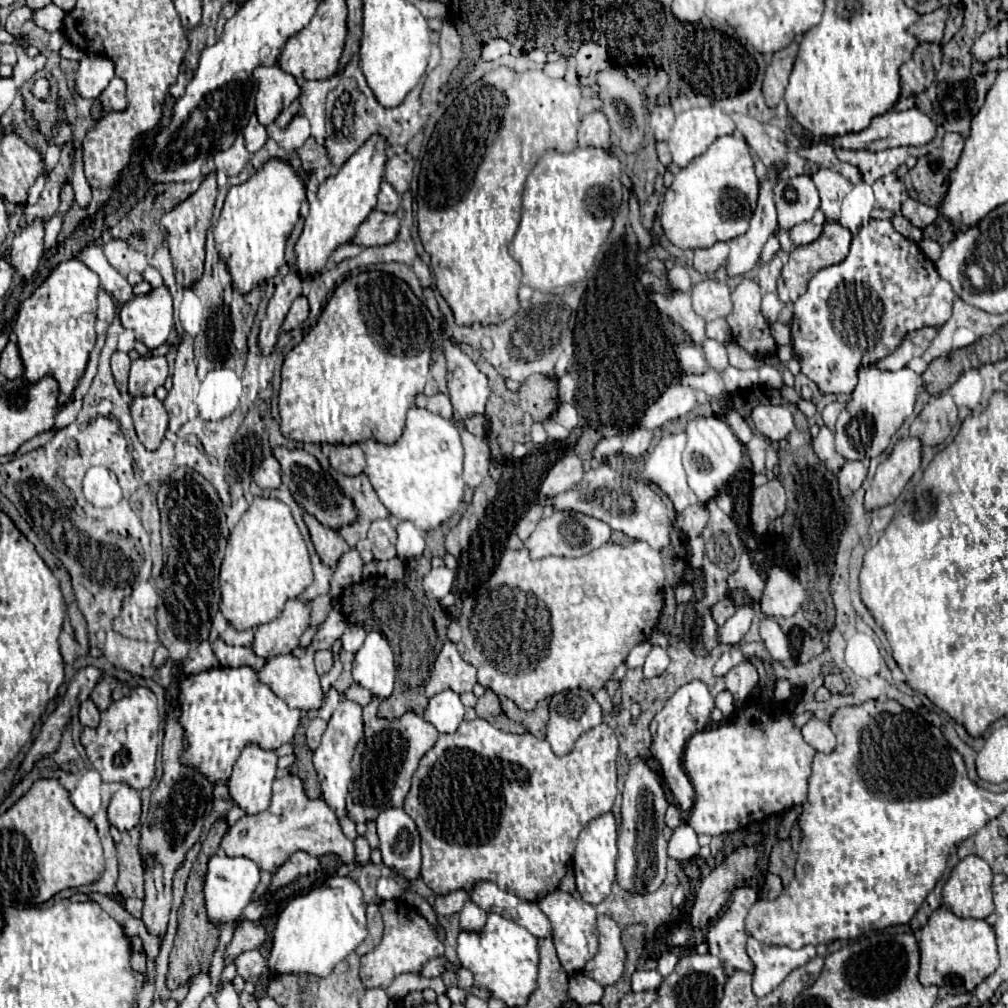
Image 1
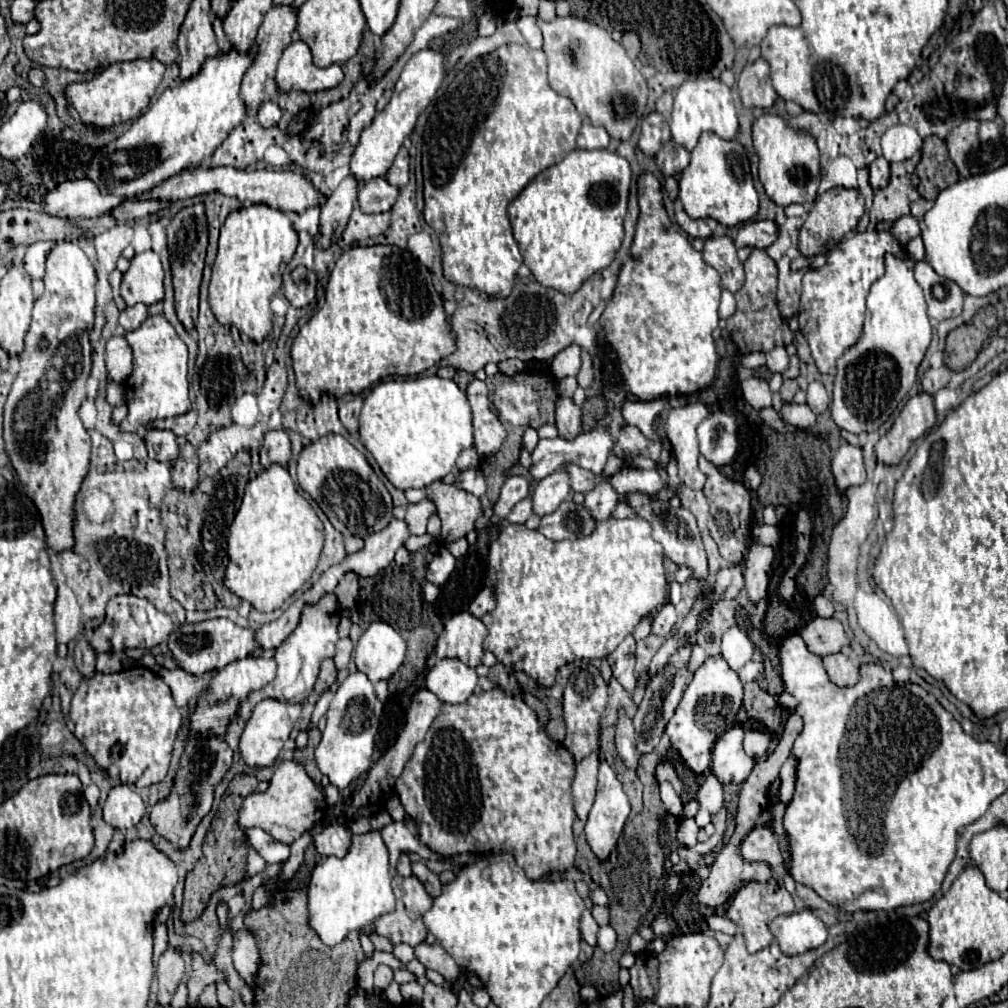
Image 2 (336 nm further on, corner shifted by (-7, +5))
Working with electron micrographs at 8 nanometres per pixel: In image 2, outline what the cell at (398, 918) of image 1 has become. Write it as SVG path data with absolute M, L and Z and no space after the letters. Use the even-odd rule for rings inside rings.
M396 875L392 879L392 889L396 895L394 913L382 915L374 921L374 931L382 937L388 937L394 945L408 943L412 947L420 945L428 929L424 925L424 913L430 911L432 899L428 897L424 885L412 877Z

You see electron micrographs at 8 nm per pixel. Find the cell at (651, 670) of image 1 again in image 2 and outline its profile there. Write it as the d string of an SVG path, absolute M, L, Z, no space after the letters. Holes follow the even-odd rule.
M666 603L652 621L652 633L658 637L668 637L672 633L674 623L676 623L676 609L670 603Z

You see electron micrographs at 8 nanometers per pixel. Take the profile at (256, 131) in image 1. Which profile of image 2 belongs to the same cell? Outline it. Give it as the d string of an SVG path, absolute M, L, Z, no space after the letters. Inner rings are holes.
M264 101L260 107L258 107L258 123L262 127L274 127L282 117L282 111L276 103L272 101Z

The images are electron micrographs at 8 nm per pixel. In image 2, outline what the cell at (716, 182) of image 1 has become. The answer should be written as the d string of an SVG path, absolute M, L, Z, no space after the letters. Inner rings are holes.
M702 135L678 183L678 199L692 219L712 217L724 227L734 227L750 221L758 213L758 193L750 173L750 163L738 141L726 141L718 135Z

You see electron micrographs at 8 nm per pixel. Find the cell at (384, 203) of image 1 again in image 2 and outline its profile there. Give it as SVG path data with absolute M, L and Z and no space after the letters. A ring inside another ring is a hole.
M376 177L358 191L358 199L364 213L382 213L392 209L398 199L398 189L392 187L384 177Z

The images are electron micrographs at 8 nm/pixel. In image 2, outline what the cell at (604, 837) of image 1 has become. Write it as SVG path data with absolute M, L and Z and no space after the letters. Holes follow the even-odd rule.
M602 761L600 773L598 773L596 801L590 809L590 815L588 815L588 821L586 821L586 827L584 827L588 845L600 861L606 861L610 857L610 853L616 849L616 841L622 835L622 829L624 829L624 823L628 821L628 815L630 815L630 801L628 801L626 793L622 791L622 783L618 781L616 773L608 767L608 763Z

